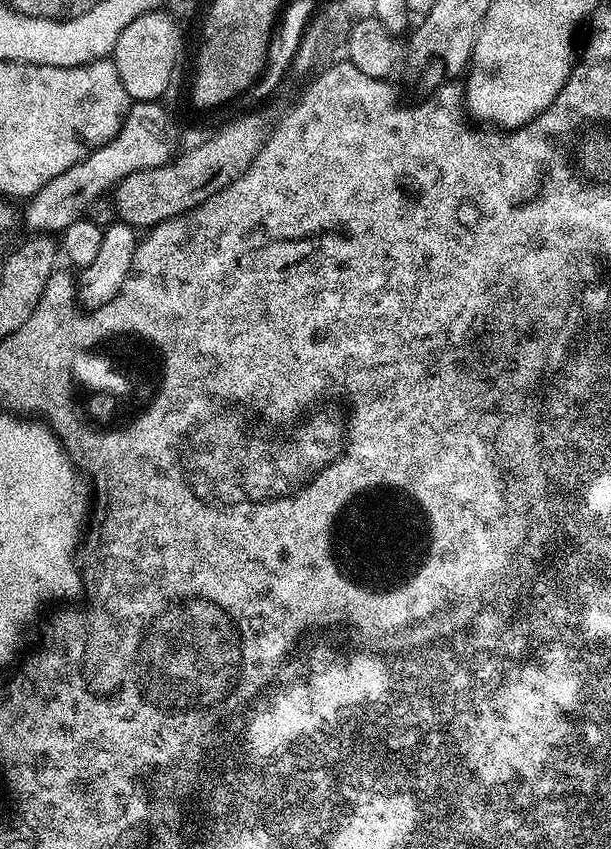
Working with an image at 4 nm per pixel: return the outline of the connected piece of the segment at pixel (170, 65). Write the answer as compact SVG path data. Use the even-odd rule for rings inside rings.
M157 10L134 18L134 22L118 34L118 42L112 48L110 59L118 70L118 78L122 78L122 86L126 86L129 101L140 102L144 96L155 96L165 82L172 84L172 71L180 56L179 27L181 25L167 11Z

